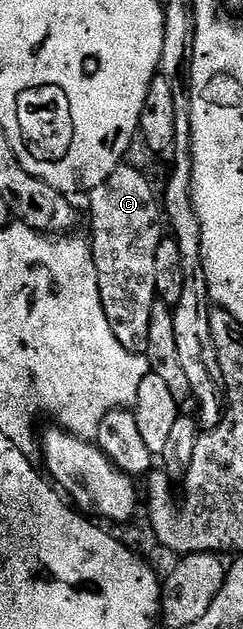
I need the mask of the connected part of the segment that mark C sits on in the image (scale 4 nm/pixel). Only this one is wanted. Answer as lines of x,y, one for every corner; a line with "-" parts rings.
121,164
98,188
90,191
87,199
92,209
92,234
90,245
94,268
98,272
98,292
106,320
110,320
110,332
118,339
118,344
131,354
147,355
150,344
150,312
157,299
154,280
154,259
157,258
158,244
166,237
166,226
162,221
162,202
152,191
148,178
140,170
129,164

